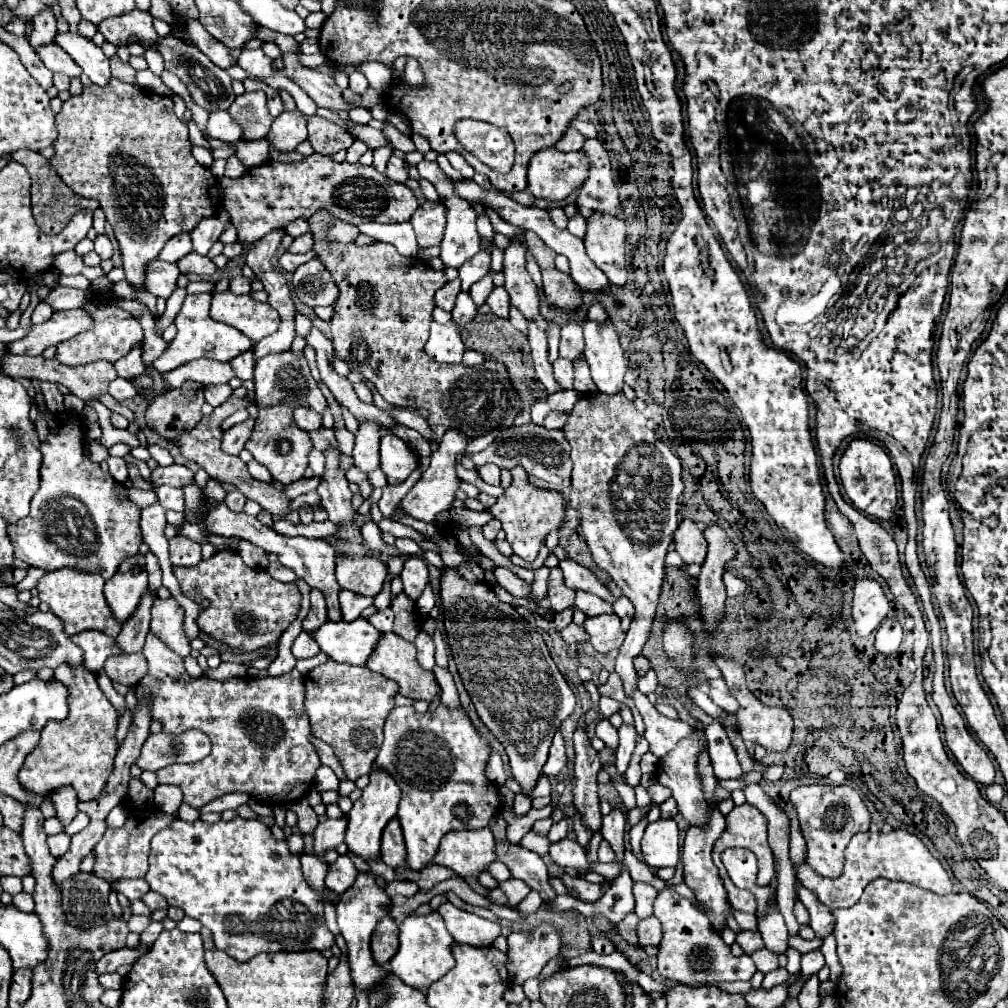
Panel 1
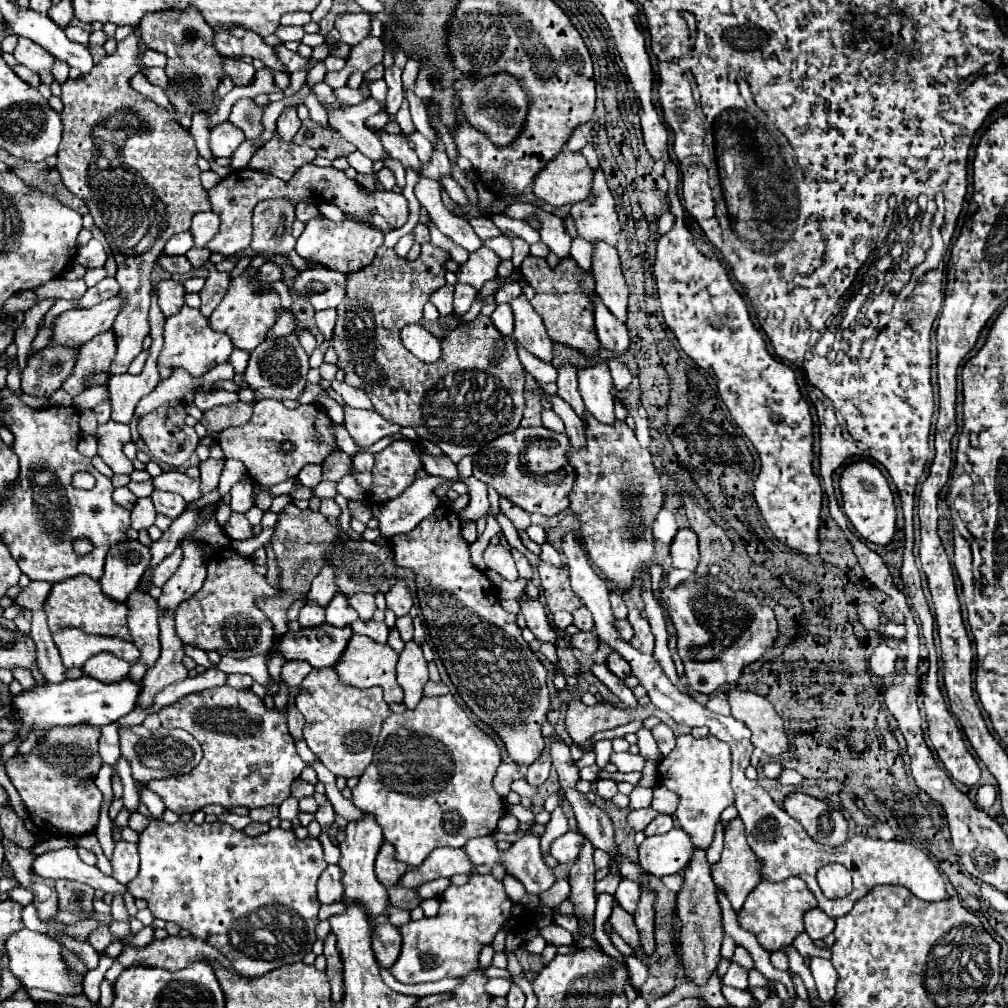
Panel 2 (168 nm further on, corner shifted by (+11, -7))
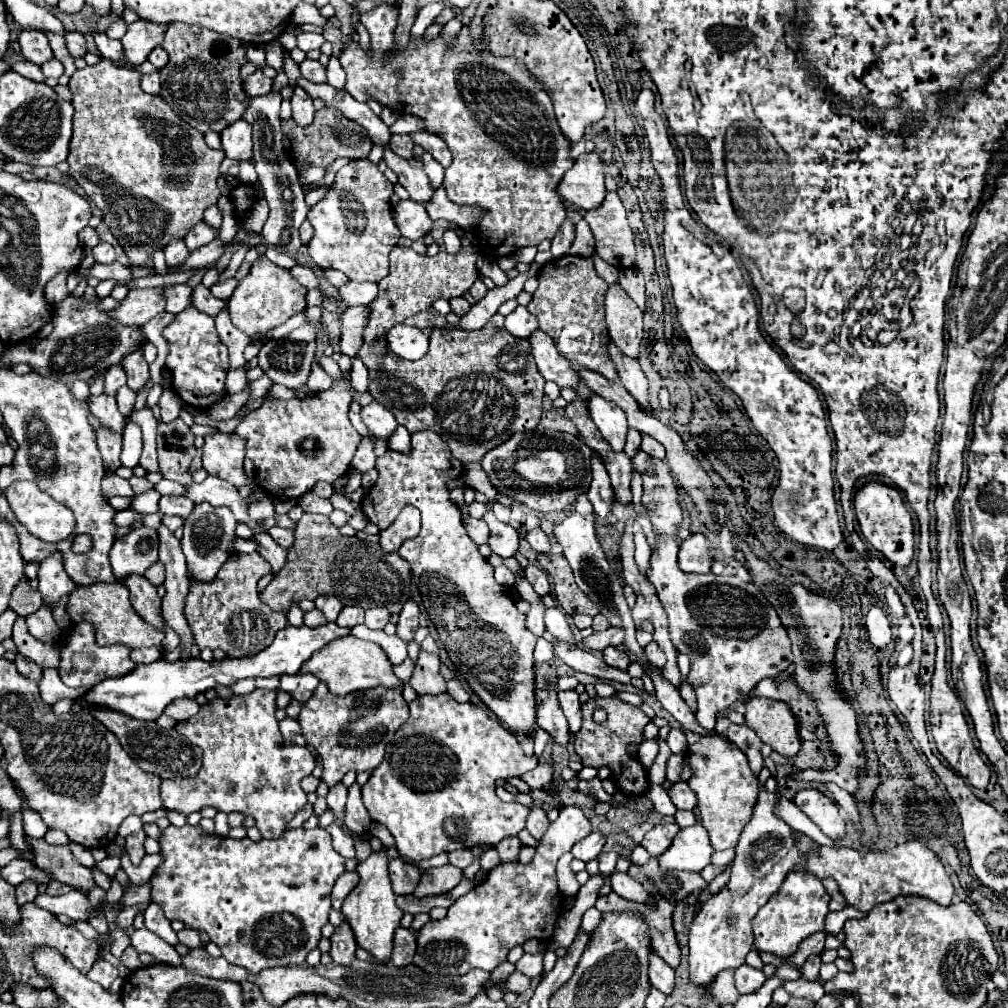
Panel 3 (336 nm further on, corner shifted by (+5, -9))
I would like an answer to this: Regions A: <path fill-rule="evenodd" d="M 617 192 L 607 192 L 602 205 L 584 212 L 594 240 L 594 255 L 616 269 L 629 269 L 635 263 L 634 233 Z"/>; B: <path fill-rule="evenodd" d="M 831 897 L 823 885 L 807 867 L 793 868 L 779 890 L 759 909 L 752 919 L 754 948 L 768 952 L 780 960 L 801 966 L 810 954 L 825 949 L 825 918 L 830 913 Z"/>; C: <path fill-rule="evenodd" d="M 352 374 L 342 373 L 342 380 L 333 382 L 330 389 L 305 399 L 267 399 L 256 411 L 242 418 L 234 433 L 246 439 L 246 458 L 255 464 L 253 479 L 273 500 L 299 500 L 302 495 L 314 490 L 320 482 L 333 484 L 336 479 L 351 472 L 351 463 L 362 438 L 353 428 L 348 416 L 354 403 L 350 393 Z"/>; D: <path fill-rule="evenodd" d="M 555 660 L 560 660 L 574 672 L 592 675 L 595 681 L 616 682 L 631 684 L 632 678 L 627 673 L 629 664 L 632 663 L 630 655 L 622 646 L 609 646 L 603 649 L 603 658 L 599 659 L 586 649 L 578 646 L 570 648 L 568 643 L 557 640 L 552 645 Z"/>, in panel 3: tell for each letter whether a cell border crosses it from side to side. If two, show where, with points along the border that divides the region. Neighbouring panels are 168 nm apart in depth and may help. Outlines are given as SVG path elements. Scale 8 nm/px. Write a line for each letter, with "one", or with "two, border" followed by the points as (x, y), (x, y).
A: one
B: two, border (824, 932), (820, 930), (805, 938), (795, 952), (786, 960)
C: one
D: two, border (602, 658), (608, 665), (615, 666), (626, 672)

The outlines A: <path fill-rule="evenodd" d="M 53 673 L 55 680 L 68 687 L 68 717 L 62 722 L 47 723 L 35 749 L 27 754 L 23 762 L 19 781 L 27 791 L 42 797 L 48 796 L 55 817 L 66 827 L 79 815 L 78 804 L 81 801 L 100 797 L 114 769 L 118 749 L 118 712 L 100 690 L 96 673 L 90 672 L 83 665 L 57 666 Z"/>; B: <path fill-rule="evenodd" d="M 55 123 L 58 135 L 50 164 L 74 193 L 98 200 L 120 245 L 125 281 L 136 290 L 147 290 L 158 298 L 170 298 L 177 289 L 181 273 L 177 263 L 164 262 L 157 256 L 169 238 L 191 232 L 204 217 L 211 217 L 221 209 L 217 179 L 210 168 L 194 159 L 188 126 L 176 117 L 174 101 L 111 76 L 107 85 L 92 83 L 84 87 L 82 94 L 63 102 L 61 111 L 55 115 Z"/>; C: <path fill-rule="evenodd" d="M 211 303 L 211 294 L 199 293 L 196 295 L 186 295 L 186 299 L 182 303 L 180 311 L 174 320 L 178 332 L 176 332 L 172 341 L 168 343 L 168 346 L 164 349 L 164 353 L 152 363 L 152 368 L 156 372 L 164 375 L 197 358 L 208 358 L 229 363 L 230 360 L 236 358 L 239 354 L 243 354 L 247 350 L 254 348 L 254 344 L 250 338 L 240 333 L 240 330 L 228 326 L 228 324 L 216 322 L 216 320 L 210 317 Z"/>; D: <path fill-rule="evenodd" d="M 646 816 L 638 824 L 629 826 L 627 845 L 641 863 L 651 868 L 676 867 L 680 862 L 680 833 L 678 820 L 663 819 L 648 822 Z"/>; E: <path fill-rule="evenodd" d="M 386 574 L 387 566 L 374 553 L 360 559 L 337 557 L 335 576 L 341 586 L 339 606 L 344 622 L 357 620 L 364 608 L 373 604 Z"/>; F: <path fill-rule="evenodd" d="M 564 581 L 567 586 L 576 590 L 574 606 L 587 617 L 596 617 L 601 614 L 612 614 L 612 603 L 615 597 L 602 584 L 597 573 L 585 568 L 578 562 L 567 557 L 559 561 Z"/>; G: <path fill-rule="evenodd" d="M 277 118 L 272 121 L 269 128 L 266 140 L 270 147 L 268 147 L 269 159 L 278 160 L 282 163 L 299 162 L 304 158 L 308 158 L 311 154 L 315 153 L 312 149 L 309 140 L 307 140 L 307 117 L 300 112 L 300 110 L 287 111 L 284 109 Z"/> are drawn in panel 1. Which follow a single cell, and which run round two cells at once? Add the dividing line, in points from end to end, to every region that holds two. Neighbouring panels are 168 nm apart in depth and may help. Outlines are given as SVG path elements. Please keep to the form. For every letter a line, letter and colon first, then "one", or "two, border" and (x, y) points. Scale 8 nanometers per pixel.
A: two, border (46, 795), (61, 785), (66, 785), (70, 786), (81, 800)
B: two, border (156, 259), (145, 269), (145, 289)
C: one
D: two, border (649, 822), (645, 826), (640, 839), (641, 855), (645, 863)
E: two, border (341, 589), (350, 589), (361, 595), (373, 598)
F: two, border (577, 591), (579, 589), (589, 591), (611, 603)
G: two, border (306, 140), (289, 152), (279, 152), (270, 146)

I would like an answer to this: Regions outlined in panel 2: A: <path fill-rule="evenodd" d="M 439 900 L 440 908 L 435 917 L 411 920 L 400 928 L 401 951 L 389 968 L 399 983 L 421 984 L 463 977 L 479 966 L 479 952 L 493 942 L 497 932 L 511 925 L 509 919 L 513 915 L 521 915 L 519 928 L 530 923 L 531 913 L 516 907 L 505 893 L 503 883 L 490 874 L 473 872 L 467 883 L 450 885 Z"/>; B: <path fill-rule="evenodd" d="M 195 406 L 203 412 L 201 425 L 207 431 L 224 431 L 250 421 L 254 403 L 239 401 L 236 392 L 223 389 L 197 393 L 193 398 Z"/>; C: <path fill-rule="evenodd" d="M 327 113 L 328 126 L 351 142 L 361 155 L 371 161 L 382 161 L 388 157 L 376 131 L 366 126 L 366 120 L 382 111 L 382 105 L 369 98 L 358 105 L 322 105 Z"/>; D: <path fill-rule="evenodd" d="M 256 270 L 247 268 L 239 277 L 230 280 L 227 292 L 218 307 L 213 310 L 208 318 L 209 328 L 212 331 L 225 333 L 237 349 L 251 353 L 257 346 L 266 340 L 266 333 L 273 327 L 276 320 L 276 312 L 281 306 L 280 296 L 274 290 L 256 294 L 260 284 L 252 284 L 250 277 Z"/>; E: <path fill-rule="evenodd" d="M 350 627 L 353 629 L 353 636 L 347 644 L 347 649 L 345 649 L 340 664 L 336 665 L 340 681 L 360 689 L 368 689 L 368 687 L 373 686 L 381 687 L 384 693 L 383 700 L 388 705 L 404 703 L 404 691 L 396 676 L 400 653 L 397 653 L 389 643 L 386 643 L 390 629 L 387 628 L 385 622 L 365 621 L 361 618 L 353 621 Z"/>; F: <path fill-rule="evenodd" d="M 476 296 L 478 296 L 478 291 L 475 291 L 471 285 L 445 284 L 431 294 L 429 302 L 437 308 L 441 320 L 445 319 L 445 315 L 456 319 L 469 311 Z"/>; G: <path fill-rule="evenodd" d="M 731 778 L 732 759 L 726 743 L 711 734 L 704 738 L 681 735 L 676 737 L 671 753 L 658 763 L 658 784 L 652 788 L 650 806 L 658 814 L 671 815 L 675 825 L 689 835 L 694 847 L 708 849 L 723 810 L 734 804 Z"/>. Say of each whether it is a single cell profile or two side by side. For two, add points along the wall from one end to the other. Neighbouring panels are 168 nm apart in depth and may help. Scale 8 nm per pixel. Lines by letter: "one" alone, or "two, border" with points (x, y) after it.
A: one
B: two, border (238, 401), (217, 405), (203, 413)
C: one
D: one
E: two, border (353, 634), (364, 634), (374, 640), (385, 643)
F: two, border (454, 286), (452, 301), (452, 316)
G: two, border (658, 784), (660, 783), (668, 788), (677, 797), (676, 807), (672, 815)

